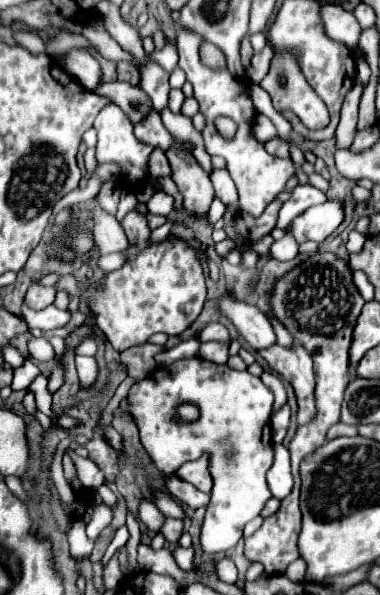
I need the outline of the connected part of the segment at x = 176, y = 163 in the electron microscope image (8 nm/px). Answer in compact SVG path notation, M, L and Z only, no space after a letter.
M175 143L167 159L173 169L173 181L185 199L185 209L195 217L205 217L215 199L209 175L197 165L193 155L181 151L181 143Z

